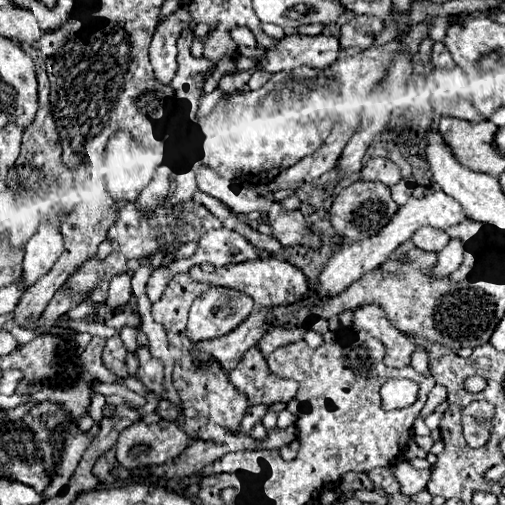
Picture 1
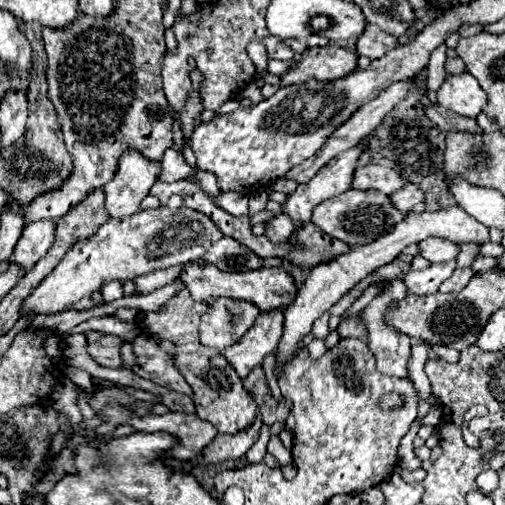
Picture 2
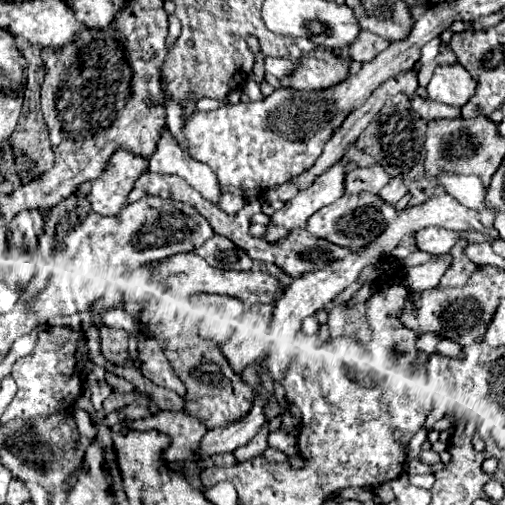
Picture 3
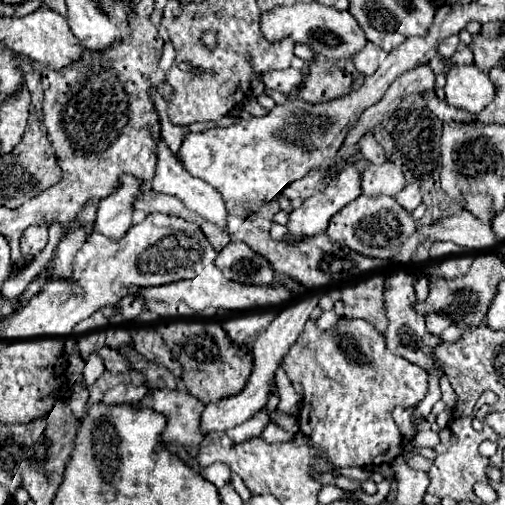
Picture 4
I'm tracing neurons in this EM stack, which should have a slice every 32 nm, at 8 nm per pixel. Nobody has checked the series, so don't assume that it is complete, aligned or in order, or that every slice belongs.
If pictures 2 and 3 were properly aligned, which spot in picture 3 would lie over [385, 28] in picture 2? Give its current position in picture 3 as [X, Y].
[376, 30]

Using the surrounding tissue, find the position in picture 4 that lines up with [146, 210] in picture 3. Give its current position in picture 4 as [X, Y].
[150, 232]

